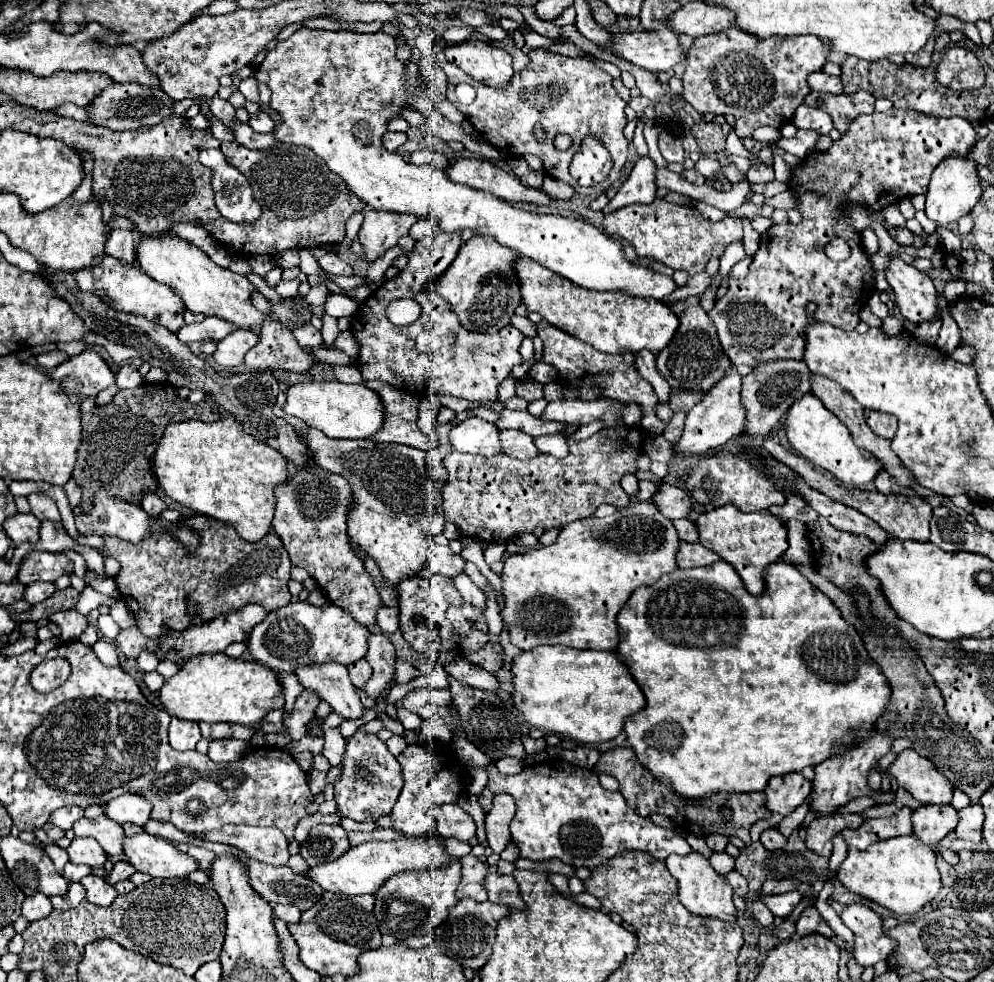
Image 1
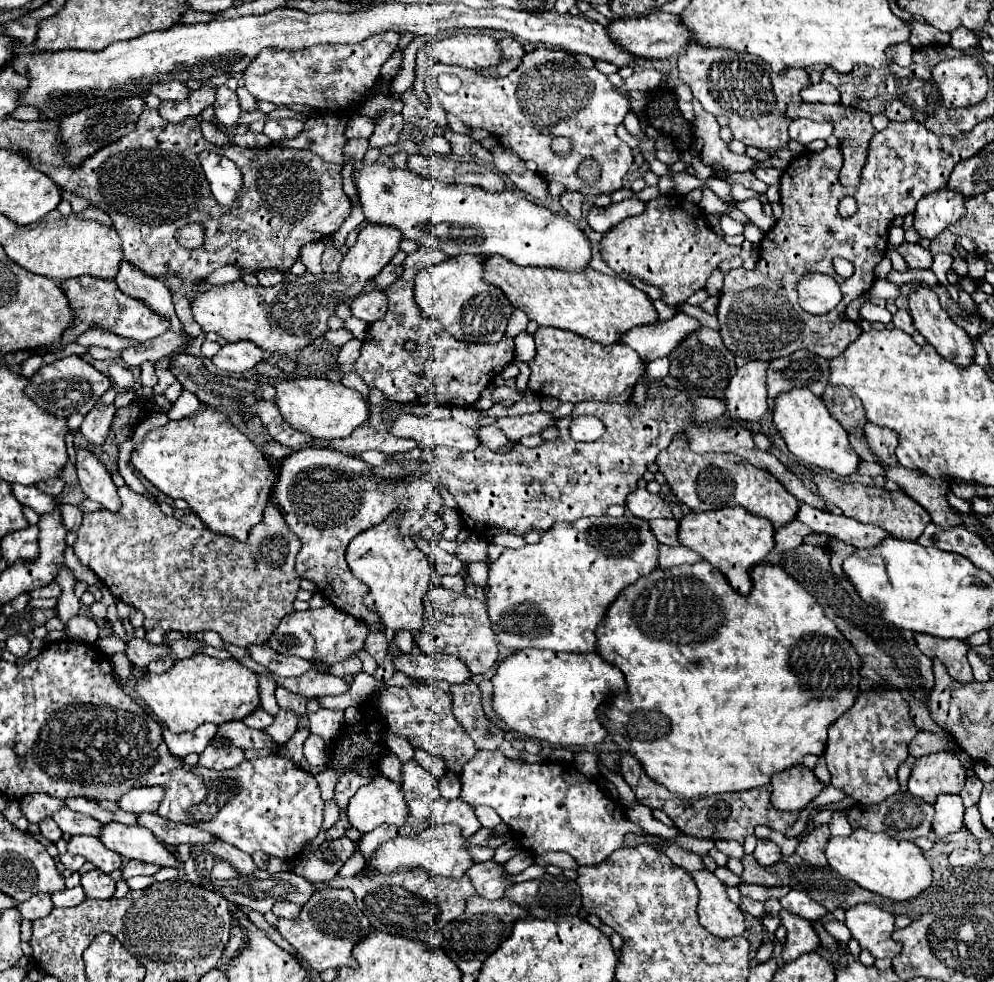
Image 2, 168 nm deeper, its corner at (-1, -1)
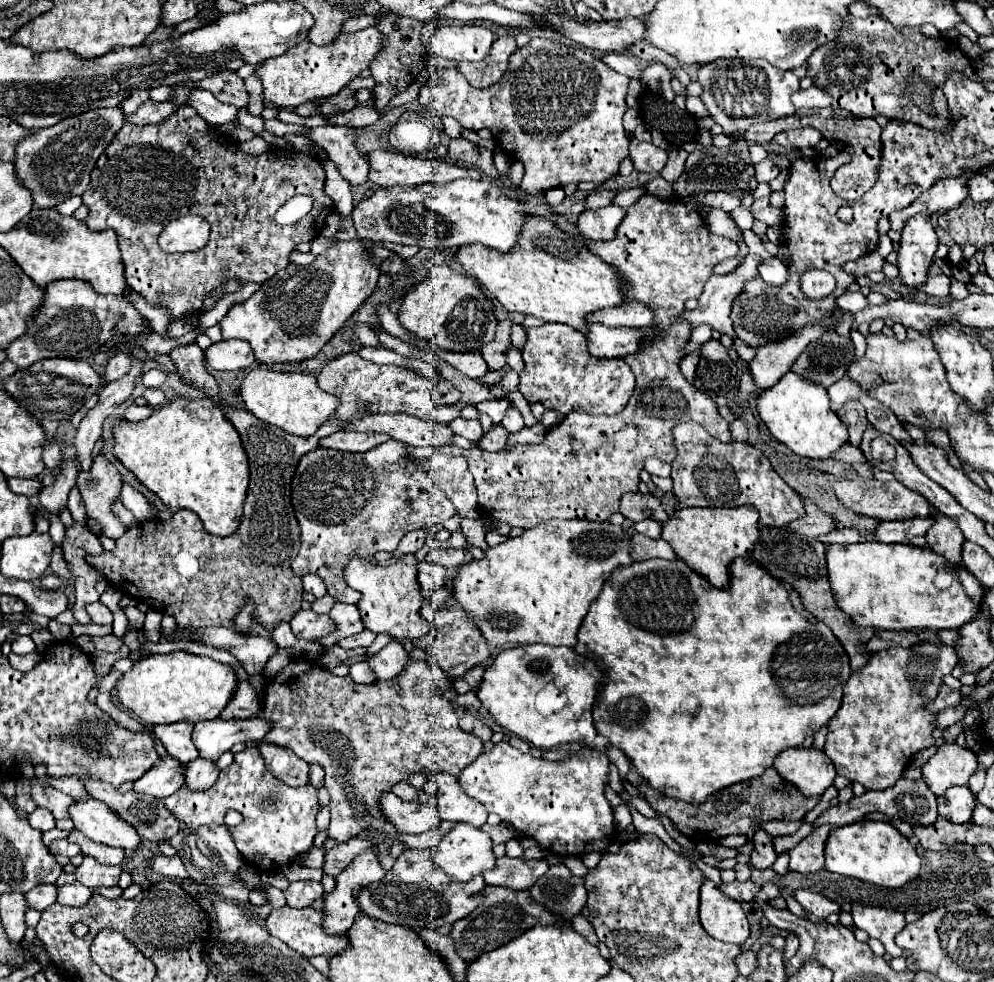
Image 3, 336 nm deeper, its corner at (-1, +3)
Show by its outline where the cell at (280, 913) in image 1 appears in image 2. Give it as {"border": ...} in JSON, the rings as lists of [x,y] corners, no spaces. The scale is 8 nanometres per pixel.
{"border":[[[283,901],[283,903],[275,903],[271,909],[277,917],[287,917],[287,919],[295,919],[295,915],[301,911],[299,905],[291,903],[291,901]]]}

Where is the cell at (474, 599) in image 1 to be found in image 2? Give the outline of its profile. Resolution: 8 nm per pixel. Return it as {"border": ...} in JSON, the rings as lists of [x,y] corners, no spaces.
{"border":[[[445,575],[445,577],[439,577],[439,583],[451,591],[457,591],[461,595],[465,595],[465,577],[463,575]]]}

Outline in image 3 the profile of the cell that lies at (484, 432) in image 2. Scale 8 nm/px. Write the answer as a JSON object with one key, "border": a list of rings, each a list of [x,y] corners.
{"border":[[[457,417],[453,421],[447,423],[455,435],[461,435],[465,439],[471,439],[471,441],[479,441],[481,435],[483,435],[483,429],[481,429],[481,423],[479,421],[469,421],[469,419],[463,419],[463,417]]]}

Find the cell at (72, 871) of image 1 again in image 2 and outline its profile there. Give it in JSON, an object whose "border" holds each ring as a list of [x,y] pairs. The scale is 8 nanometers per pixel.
{"border":[[[65,853],[65,855],[61,855],[61,863],[65,865],[65,869],[77,873],[77,871],[85,865],[85,859],[79,857],[79,855],[69,855],[69,853]]]}

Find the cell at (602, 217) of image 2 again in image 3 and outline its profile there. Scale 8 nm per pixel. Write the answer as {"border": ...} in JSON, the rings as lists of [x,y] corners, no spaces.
{"border":[[[609,205],[595,211],[583,211],[577,221],[577,231],[585,241],[609,241],[625,217],[625,209]]]}

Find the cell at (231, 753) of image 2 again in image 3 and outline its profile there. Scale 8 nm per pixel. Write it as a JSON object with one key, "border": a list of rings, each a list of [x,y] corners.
{"border":[[[197,757],[195,761],[187,763],[187,787],[193,791],[207,791],[219,777],[219,771],[213,761]]]}

